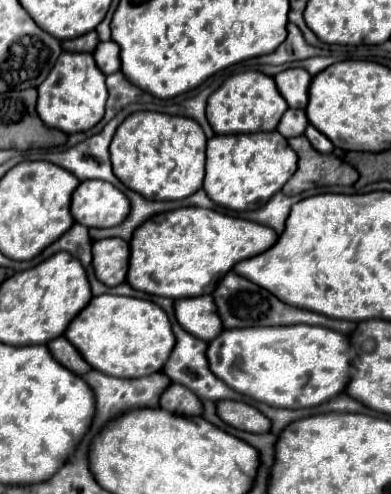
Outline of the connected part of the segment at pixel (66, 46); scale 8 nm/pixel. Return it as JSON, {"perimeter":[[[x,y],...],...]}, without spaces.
{"perimeter":[[[93,30],[89,34],[83,34],[81,38],[73,38],[73,40],[65,40],[63,42],[63,50],[69,52],[93,52],[99,44],[99,34]]]}

